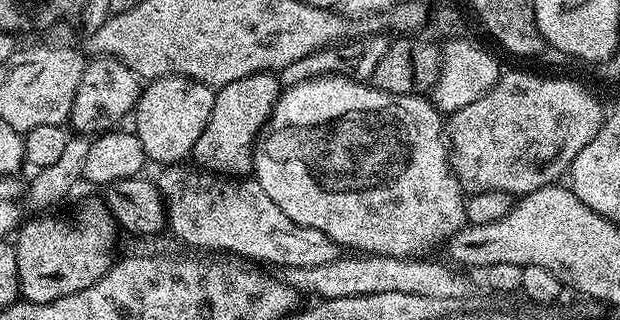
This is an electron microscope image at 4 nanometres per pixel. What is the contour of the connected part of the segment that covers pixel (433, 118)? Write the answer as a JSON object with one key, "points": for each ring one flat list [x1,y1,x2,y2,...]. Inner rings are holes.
{"points":[[318,76,308,82,300,82,296,86,285,89,279,95,270,115,268,126,258,133,254,142,253,179,258,185,300,226,312,226,328,238,332,238,343,249,353,250,358,254,373,254,375,256,405,256,407,258,422,258,429,248,445,245,450,237,455,236,461,228,467,227,464,189,458,182,448,155,448,141,444,135,444,116,434,107,425,95,405,96,404,94,388,94,375,88,373,83,352,80,348,76]]}

